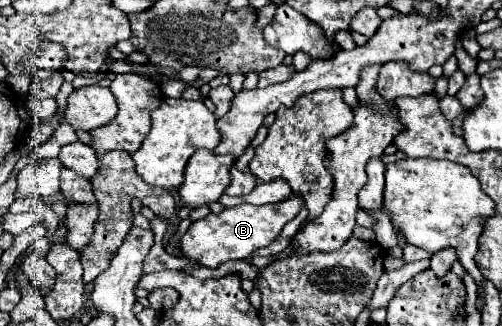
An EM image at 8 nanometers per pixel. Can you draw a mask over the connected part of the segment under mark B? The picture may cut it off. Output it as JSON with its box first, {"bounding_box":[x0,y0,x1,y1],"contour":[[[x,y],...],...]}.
{"bounding_box":[180,194,304,268],"contour":[[[290,194],[286,200],[276,204],[252,206],[240,204],[234,208],[224,208],[220,214],[208,214],[206,218],[194,222],[180,240],[182,256],[192,258],[208,268],[216,268],[228,260],[244,260],[252,252],[270,246],[282,234],[284,224],[288,224],[304,206],[304,198]]]}

